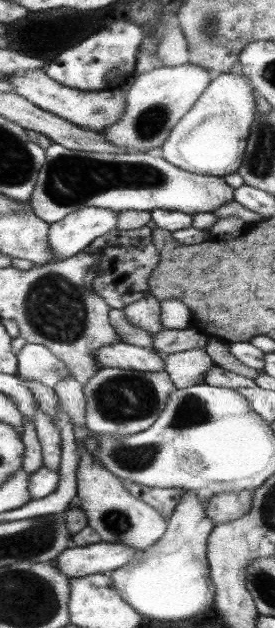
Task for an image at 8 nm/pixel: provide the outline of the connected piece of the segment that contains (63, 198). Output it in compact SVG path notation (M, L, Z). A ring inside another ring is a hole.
M52 143L46 149L46 162L39 170L28 203L39 219L53 224L82 207L103 207L117 212L164 209L189 215L209 213L233 200L234 193L235 189L223 178L179 169L158 153L77 151Z

